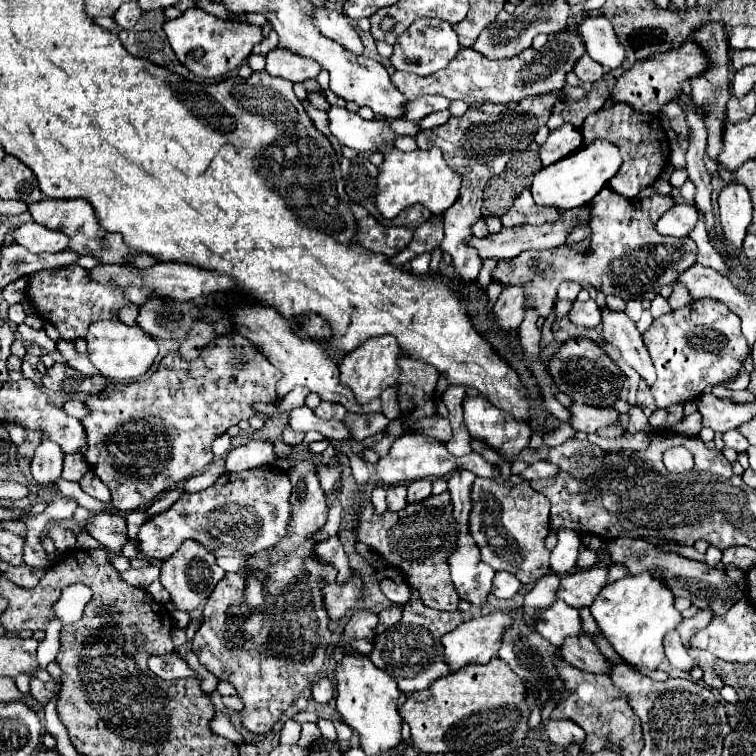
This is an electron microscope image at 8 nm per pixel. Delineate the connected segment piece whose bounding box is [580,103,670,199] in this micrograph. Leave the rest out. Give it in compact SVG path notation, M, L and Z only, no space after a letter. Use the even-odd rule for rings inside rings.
M612 103L588 115L580 131L584 131L584 145L590 145L592 141L602 139L602 141L610 141L620 149L624 159L622 159L620 171L610 179L610 187L628 199L636 197L636 193L650 187L660 177L662 169L668 165L670 145L658 115L642 115L632 111L632 107L626 103Z

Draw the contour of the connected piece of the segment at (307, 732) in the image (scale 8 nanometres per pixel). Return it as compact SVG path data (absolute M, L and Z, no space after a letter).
M304 723L304 725L302 725L300 745L312 745L318 737L320 737L320 729L318 729L314 723Z

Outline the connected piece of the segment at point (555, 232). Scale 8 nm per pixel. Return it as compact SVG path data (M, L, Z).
M584 205L580 209L564 211L562 221L556 221L556 223L546 223L546 225L540 225L540 227L534 227L534 225L520 225L520 227L510 227L510 229L502 227L498 233L490 233L486 237L470 235L470 239L464 239L464 243L468 243L468 247L476 247L480 259L496 259L496 261L514 259L516 255L520 255L522 251L528 251L528 249L552 249L552 247L558 247L558 245L566 243L568 231L574 225L576 217L578 217L578 221L590 219L590 207Z

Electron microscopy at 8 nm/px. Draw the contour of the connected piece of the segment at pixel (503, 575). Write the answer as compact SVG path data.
M496 571L492 581L492 595L496 595L498 599L510 599L518 593L520 587L522 583L514 575L508 575L508 571Z

